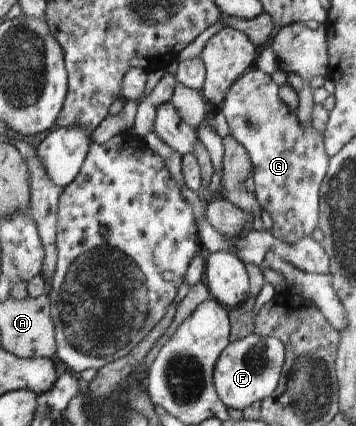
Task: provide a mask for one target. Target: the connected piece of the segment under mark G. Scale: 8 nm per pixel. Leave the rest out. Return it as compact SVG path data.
M258 67L248 70L228 89L219 108L232 135L248 153L253 166L255 197L272 218L270 232L290 244L311 237L319 228L319 188L329 167L322 144L306 150L304 126L280 98L279 86Z

